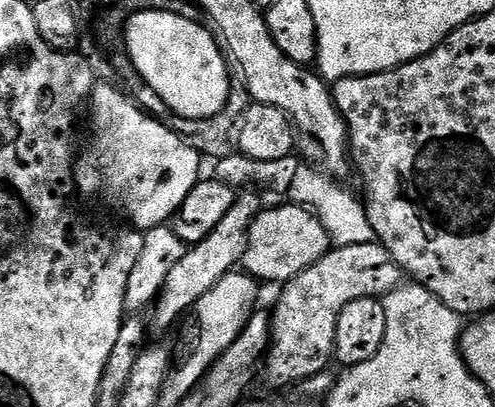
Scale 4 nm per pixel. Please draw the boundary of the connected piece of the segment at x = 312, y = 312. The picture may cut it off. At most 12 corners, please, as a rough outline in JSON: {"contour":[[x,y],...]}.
{"contour":[[378,241],[335,246],[273,309],[279,386],[332,365],[347,304],[405,274]]}

